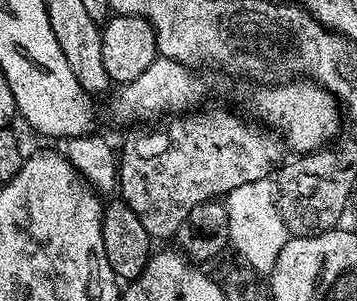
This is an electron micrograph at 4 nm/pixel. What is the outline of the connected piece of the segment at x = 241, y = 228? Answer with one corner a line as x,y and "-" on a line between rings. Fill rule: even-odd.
273,179
260,182
244,182
244,186
236,186
224,198
228,210
228,230
230,244
242,252
246,252
245,263
251,272
259,277
269,277
272,266
276,266
276,258
280,250
284,250
288,233
284,226
284,218
280,218
278,209
278,190

